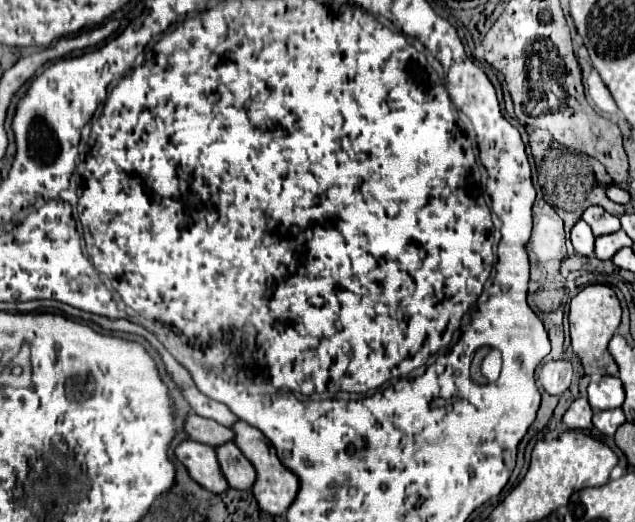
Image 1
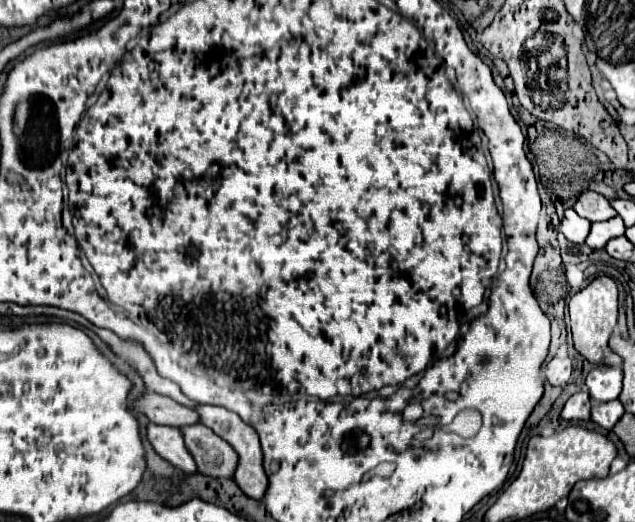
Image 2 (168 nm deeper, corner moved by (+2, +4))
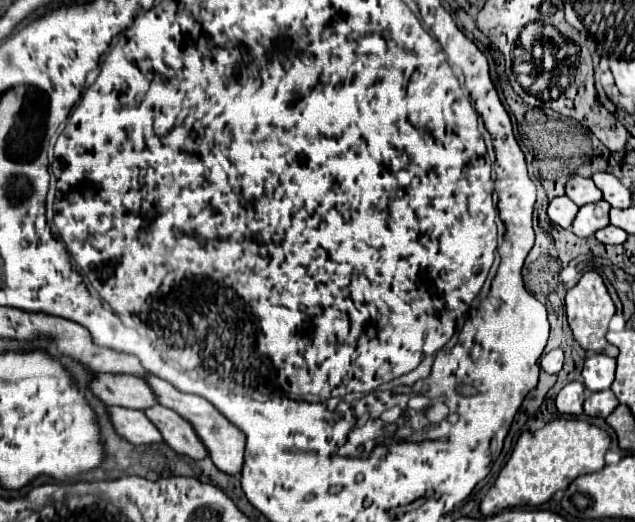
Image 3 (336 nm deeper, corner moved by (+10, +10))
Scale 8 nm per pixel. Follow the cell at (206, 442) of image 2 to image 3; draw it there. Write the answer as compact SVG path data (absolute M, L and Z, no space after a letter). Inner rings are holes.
M163 405L147 407L143 413L161 431L165 443L173 445L173 449L177 449L177 453L189 455L193 459L207 457L207 449L205 449L205 445L201 445L199 437L193 433L193 427L189 425L189 421L185 421L183 417L179 417L177 413L173 413L171 409L167 409Z

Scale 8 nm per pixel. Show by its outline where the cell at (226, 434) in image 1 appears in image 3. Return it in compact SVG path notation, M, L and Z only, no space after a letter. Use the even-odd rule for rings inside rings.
M93 373L93 381L89 383L89 389L105 405L121 405L143 411L149 405L157 403L149 385L137 375Z

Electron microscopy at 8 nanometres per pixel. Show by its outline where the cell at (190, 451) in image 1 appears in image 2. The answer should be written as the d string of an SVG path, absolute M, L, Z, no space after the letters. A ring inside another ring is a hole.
M149 425L147 437L149 437L151 445L155 447L155 451L165 461L173 463L173 467L187 471L189 475L197 473L197 465L193 461L193 455L187 451L183 433L179 429L165 427L165 425Z

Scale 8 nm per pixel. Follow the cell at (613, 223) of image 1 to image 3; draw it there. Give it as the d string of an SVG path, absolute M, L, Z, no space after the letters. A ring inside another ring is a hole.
M573 175L567 181L567 197L575 203L575 205L587 205L589 201L597 201L601 199L601 191L593 185L593 179L585 179L579 175Z

